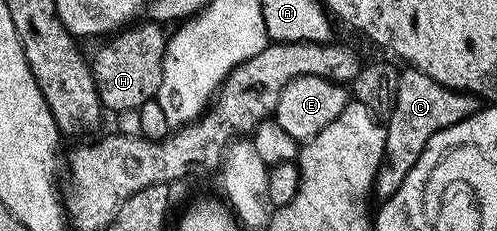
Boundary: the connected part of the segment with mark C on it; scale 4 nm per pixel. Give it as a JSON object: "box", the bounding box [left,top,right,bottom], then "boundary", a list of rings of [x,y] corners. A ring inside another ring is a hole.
{"box":[374,67,481,202],"boundary":[[[414,67],[403,69],[399,73],[394,110],[386,120],[385,156],[374,181],[375,197],[378,196],[382,202],[392,197],[420,158],[428,140],[436,132],[455,126],[460,120],[474,114],[481,106],[481,101],[475,95],[450,90]]]}

